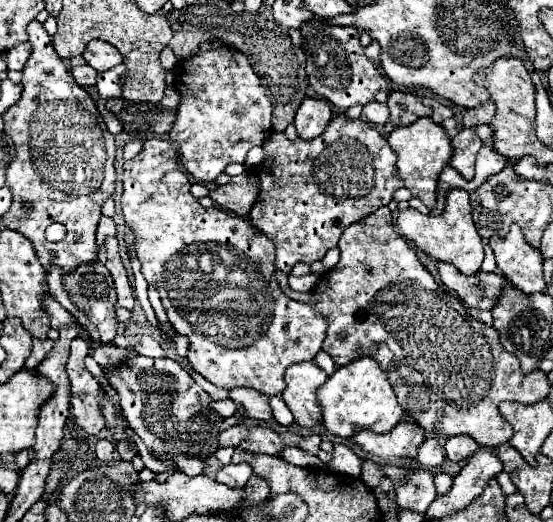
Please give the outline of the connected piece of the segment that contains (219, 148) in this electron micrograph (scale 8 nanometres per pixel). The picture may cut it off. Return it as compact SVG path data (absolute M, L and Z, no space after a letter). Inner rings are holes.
M199 49L195 57L177 65L175 87L181 91L181 105L177 109L177 119L169 131L169 137L177 143L181 163L197 181L215 181L229 163L243 163L247 151L251 147L263 145L271 135L271 101L249 59L237 49ZM215 97L217 101L221 99L229 105L215 107Z

